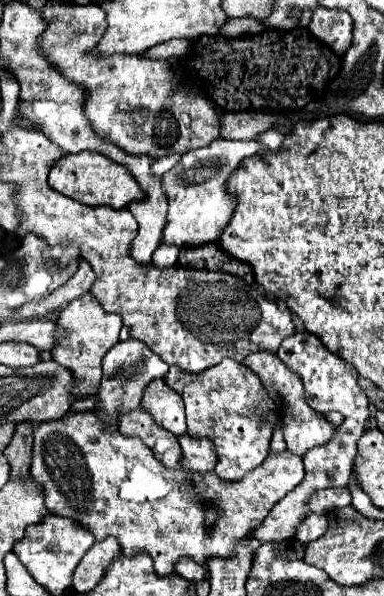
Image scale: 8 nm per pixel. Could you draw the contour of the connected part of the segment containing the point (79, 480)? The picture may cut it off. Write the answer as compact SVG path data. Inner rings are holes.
M75 412L63 420L51 420L47 424L35 426L31 480L41 488L47 510L75 520L79 526L89 530L97 542L115 536L121 544L123 556L127 558L149 554L153 558L155 572L159 572L161 578L177 574L175 566L185 556L199 566L207 566L209 558L231 558L235 554L235 546L251 536L253 528L265 520L269 510L303 480L303 474L301 456L295 456L287 450L269 454L263 464L235 482L221 480L215 472L201 474L189 470L171 470L161 464L139 438L127 438L119 432L103 432L95 412ZM213 504L219 510L217 522L213 526L205 526L205 508Z

